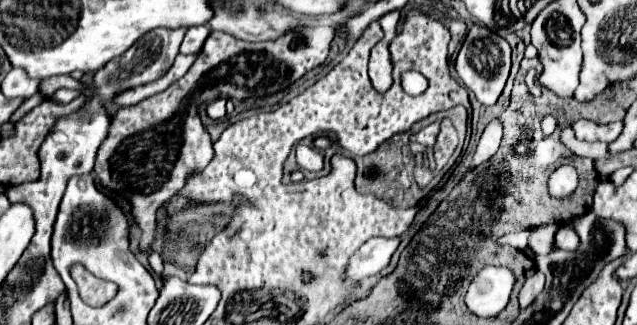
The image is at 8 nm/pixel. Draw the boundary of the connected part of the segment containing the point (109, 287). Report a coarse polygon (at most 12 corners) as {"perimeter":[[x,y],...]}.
{"perimeter":[[72,265],[70,275],[80,297],[92,307],[116,295],[112,281],[94,277],[84,265]]}

